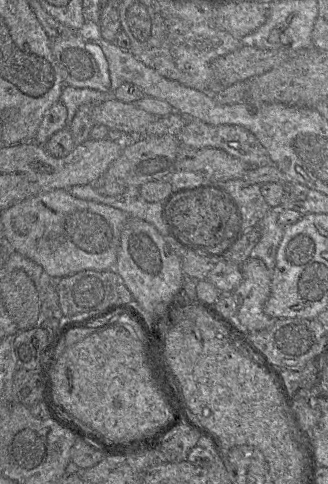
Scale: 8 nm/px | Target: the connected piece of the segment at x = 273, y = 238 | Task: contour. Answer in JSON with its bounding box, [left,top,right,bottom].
[252,209,283,271]

